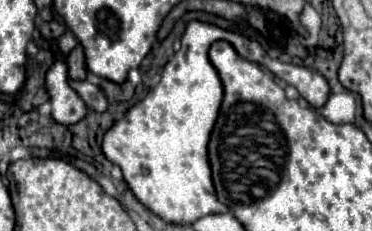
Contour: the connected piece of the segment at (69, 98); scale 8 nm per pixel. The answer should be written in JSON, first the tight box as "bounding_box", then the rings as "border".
{"bounding_box":[44,62,88,126],"border":[[[54,62],[52,68],[46,72],[46,80],[44,80],[44,88],[50,96],[50,104],[52,104],[52,118],[58,124],[70,126],[80,122],[88,108],[82,102],[82,98],[68,86],[68,70],[64,62]]]}

